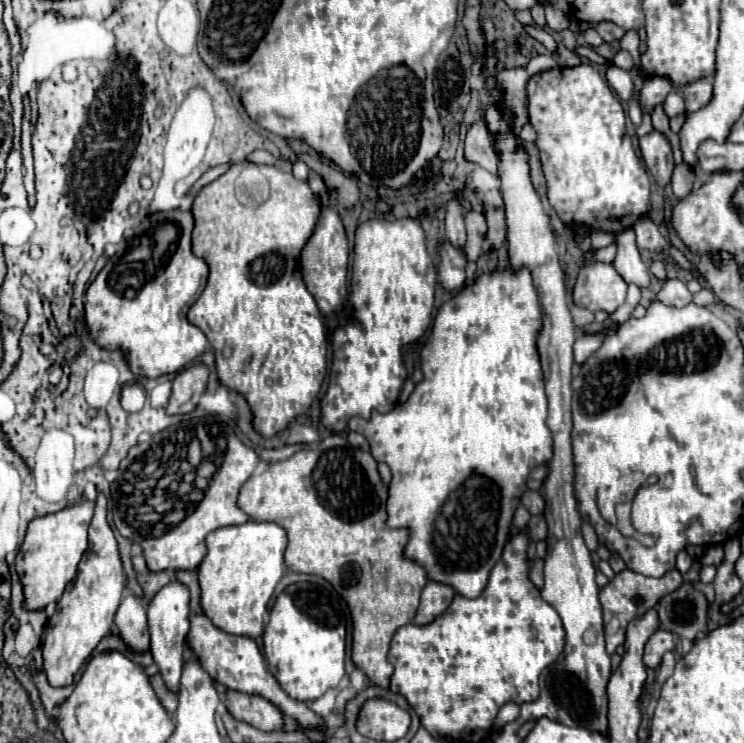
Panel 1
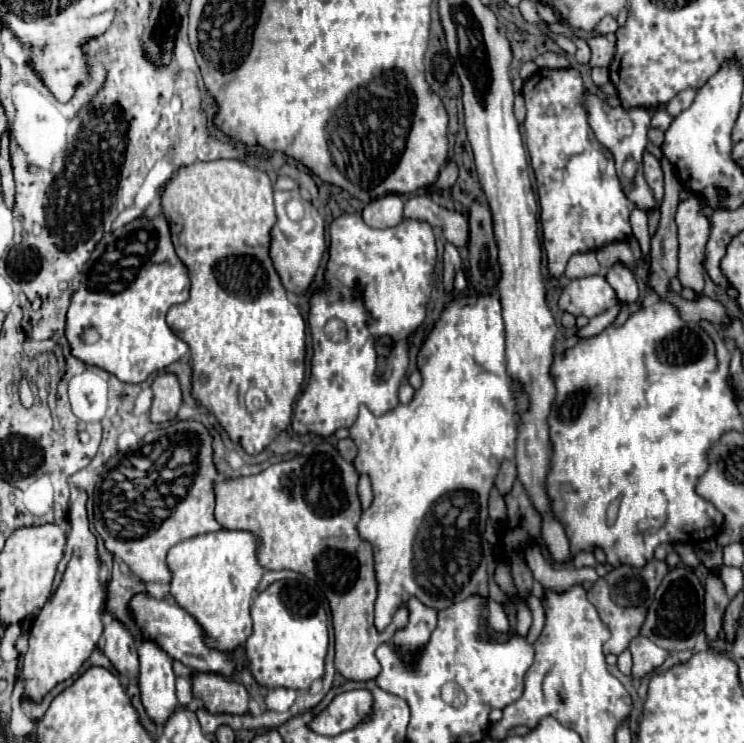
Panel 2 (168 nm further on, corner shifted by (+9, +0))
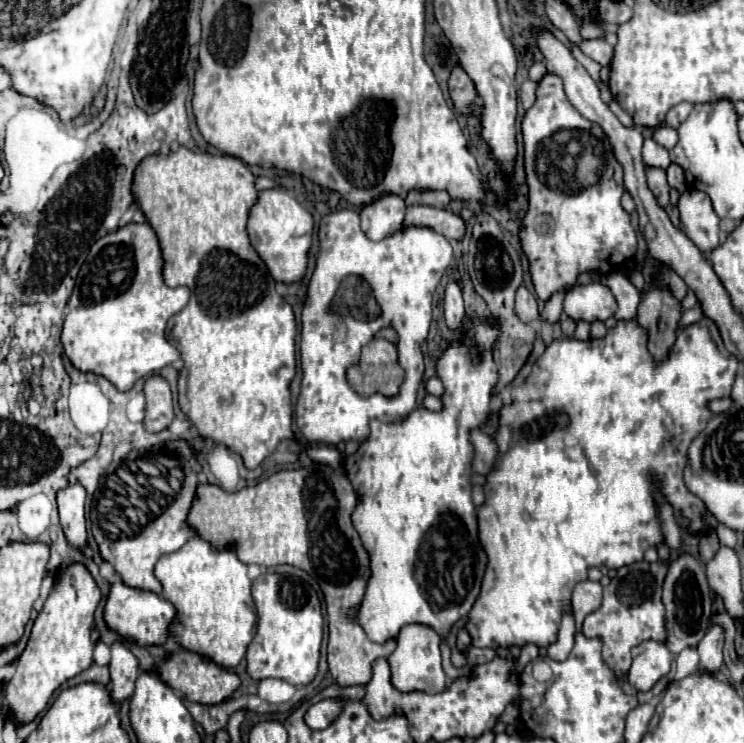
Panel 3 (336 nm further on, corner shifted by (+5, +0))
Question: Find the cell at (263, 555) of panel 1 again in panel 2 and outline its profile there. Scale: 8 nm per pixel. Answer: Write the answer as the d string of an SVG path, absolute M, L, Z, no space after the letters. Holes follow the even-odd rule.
M228 529L196 535L172 547L166 565L172 571L170 595L200 623L206 645L224 653L244 645L252 633L250 605L266 571L256 559L256 537L248 531Z

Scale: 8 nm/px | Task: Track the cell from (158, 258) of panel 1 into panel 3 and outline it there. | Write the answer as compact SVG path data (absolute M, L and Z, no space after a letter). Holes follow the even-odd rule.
M128 223L126 227L108 233L92 245L90 255L78 273L76 287L70 297L70 311L62 329L64 351L76 369L106 377L116 385L118 391L130 391L144 375L180 359L180 351L166 341L164 329L168 319L186 307L190 291L184 287L168 287L162 279L162 269L164 259L160 241L150 223Z

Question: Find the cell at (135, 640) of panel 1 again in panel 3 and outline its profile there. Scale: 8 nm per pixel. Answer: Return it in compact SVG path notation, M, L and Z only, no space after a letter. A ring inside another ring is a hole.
M120 641L112 643L112 659L110 659L110 677L112 677L112 699L124 701L134 693L134 683L140 673L138 659L132 655L128 647Z

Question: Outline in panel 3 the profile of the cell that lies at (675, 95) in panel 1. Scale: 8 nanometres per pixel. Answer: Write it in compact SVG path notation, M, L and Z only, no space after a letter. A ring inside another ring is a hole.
M660 125L660 127L656 127L656 129L652 131L652 139L654 139L658 145L662 145L662 147L672 149L672 147L676 145L676 141L678 141L678 135L676 135L676 131L674 131L672 127Z

